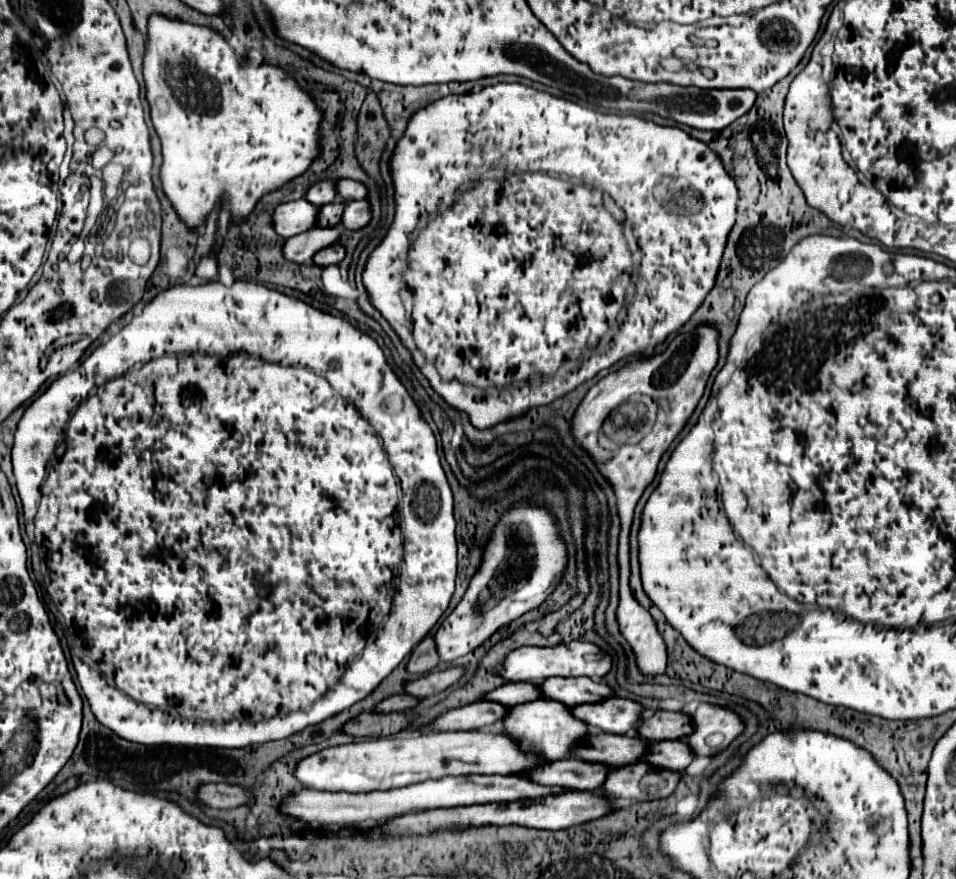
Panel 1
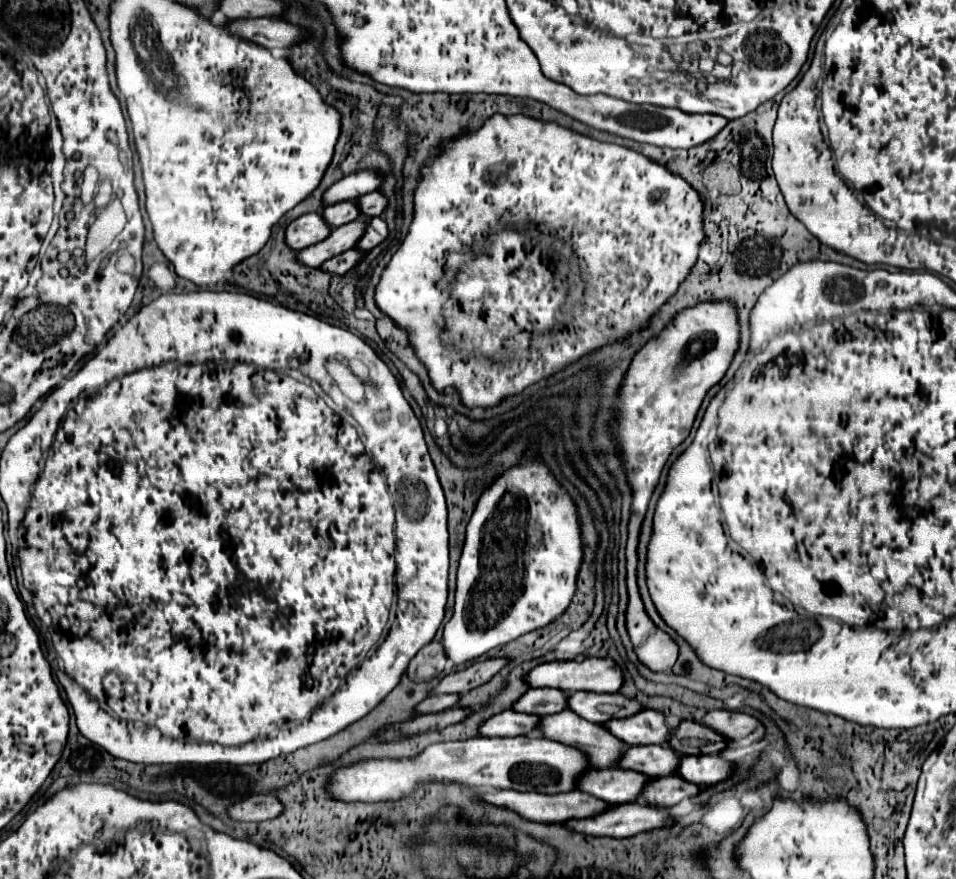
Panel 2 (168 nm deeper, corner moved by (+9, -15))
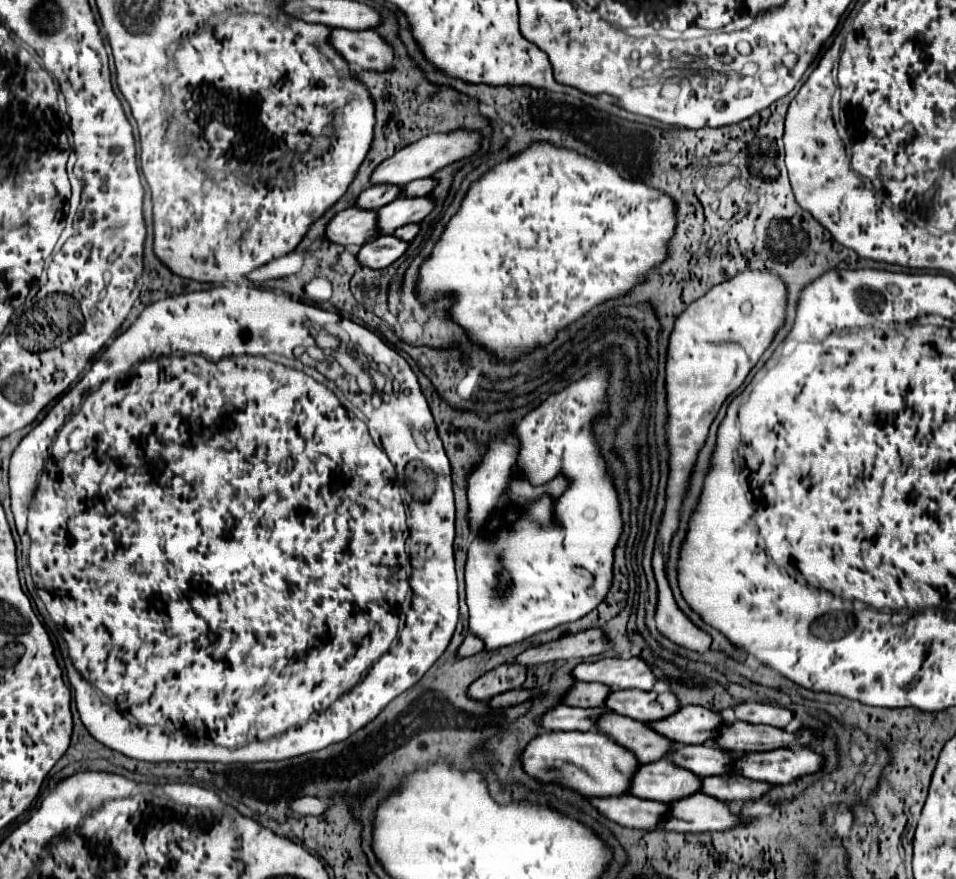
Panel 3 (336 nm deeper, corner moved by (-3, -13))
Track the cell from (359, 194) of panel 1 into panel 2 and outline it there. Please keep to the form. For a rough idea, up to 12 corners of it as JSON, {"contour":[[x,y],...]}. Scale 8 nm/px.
{"contour":[[369,192],[355,202],[363,216],[381,216],[389,200]]}

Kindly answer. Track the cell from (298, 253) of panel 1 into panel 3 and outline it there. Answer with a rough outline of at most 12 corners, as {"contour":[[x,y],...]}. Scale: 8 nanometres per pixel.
{"contour":[[395,198],[377,210],[377,236],[419,222],[429,198]]}

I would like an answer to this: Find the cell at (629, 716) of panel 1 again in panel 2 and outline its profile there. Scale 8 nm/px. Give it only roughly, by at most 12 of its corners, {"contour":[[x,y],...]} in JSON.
{"contour":[[657,710],[605,724],[629,746],[667,744],[671,728]]}

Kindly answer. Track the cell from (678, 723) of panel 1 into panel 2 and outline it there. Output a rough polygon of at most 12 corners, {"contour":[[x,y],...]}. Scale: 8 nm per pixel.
{"contour":[[683,720],[669,746],[683,756],[719,754],[725,736]]}

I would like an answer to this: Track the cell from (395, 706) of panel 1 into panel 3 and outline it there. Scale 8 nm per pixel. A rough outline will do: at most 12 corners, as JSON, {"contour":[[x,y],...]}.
{"contour":[[501,664],[467,688],[471,700],[483,702],[521,688],[527,668]]}

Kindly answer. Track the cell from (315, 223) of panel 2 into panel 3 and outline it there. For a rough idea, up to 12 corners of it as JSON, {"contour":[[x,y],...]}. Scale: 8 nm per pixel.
{"contour":[[347,208],[325,226],[325,238],[361,246],[375,238],[377,212]]}

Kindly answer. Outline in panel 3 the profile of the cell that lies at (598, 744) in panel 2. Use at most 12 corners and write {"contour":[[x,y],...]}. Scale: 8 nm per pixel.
{"contour":[[603,712],[595,728],[629,748],[639,764],[675,746],[633,718]]}

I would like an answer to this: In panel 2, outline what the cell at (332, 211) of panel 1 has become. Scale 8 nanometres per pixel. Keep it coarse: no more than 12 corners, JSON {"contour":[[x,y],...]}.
{"contour":[[351,200],[331,204],[323,212],[333,228],[349,224],[361,216]]}

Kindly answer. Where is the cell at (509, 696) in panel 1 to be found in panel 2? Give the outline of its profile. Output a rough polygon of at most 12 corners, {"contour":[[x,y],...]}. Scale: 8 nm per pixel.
{"contour":[[531,688],[513,710],[549,716],[567,708],[569,692]]}

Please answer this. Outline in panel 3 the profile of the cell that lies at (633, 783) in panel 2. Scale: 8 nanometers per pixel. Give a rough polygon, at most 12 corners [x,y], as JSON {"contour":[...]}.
{"contour":[[667,758],[635,770],[627,794],[673,802],[701,778]]}

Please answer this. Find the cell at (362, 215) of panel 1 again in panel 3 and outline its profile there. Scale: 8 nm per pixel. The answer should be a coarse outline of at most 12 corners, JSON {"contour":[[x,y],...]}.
{"contour":[[419,224],[397,228],[393,236],[409,242],[419,232]]}

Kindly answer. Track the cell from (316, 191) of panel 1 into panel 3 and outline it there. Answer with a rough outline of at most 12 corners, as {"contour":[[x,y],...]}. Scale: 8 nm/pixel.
{"contour":[[475,132],[431,134],[397,150],[371,186],[405,186],[473,154]]}

